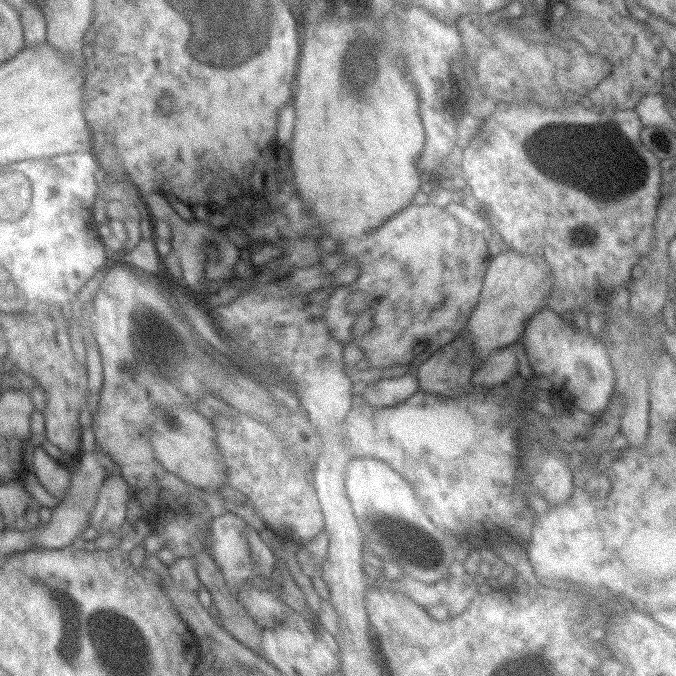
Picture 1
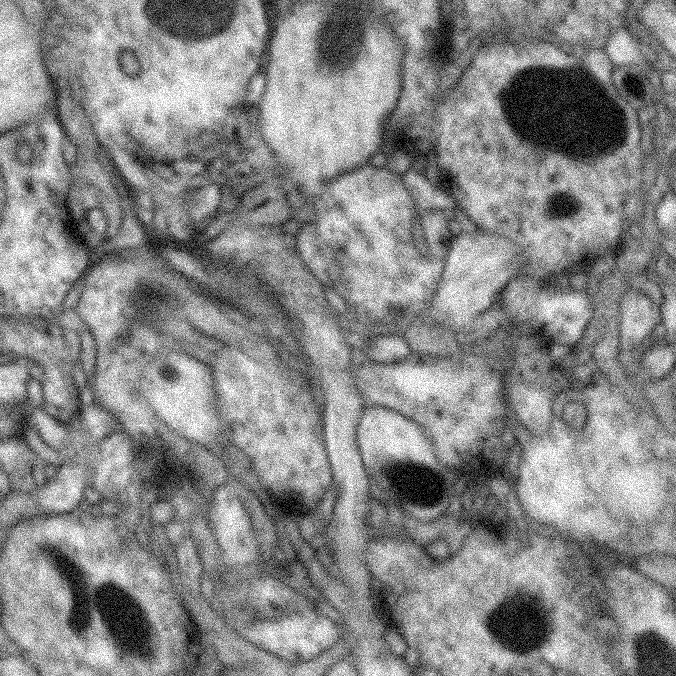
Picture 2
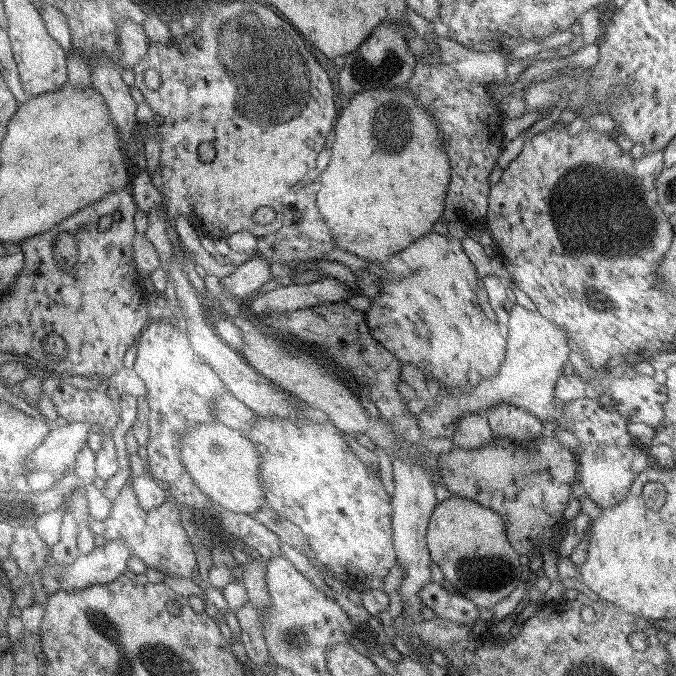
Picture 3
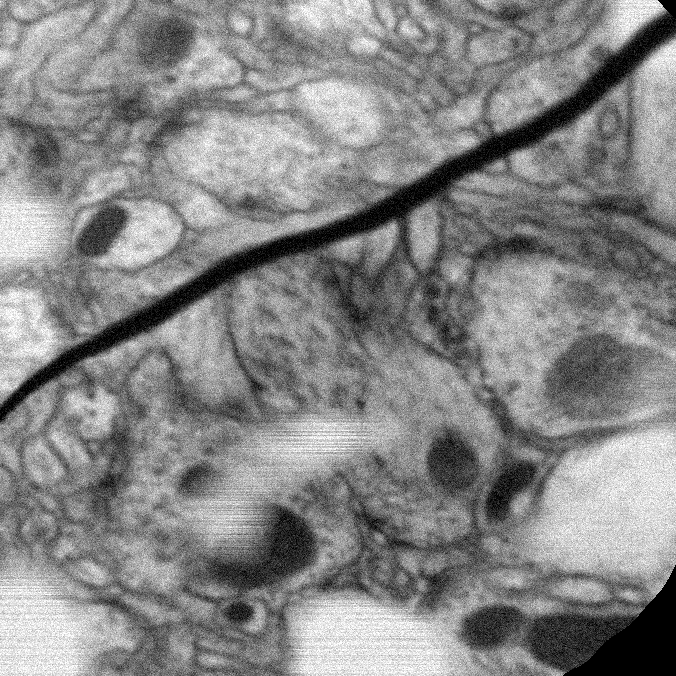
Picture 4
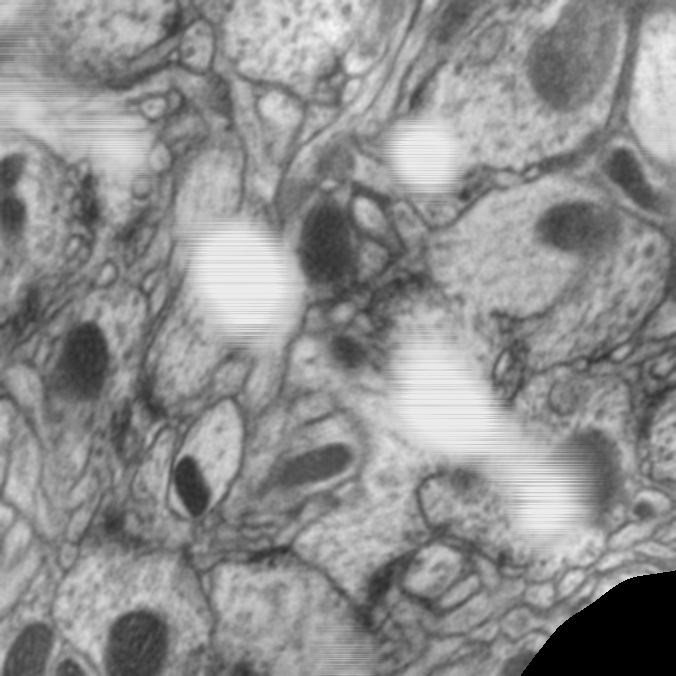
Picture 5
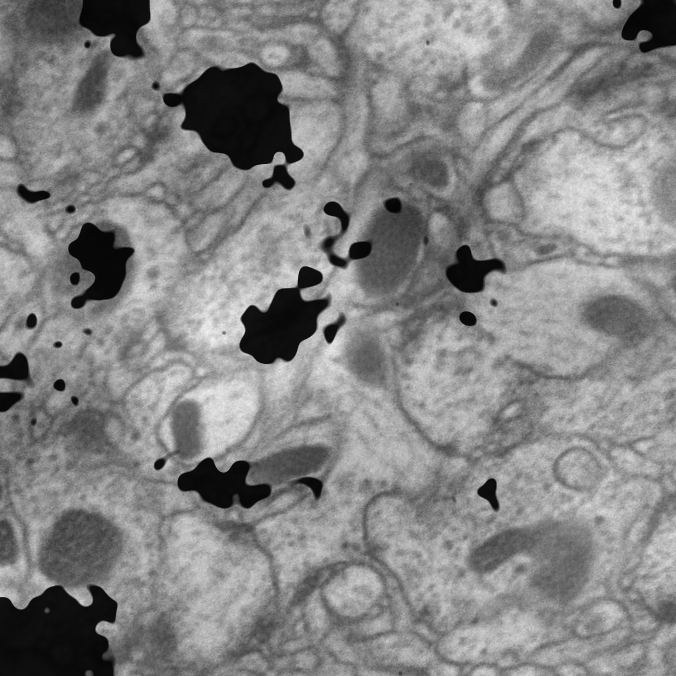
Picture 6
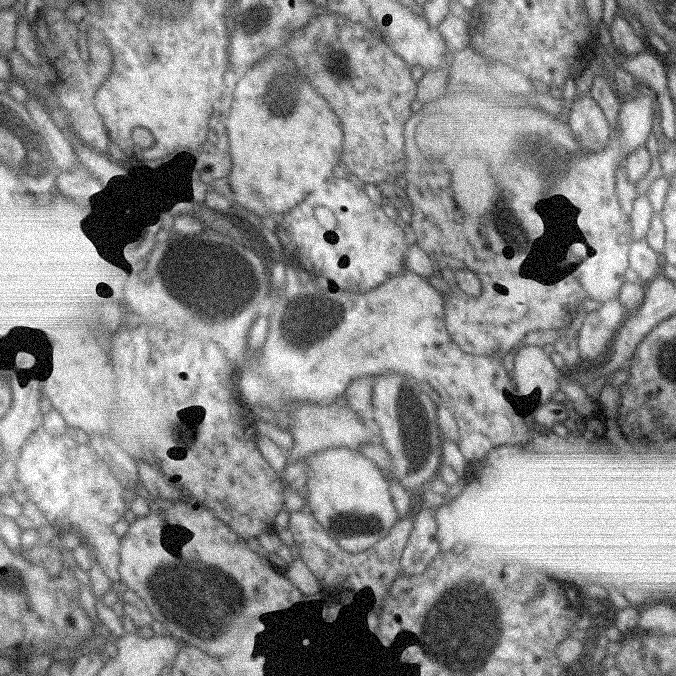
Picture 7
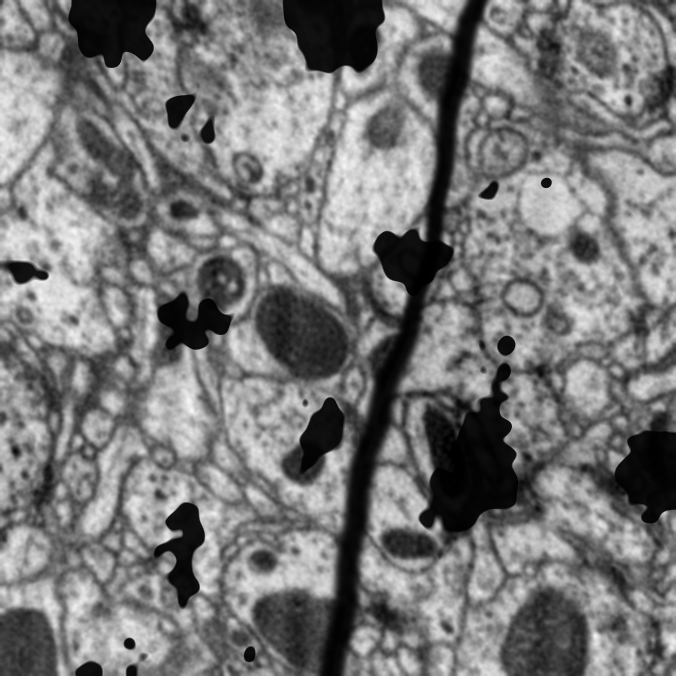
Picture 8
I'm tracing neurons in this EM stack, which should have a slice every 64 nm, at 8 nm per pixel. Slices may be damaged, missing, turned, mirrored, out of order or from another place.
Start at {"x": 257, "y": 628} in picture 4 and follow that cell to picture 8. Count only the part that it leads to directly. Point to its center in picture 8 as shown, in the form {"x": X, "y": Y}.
{"x": 667, "y": 153}

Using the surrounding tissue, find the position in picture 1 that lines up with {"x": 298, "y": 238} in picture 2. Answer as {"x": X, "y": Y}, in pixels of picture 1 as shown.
{"x": 326, "y": 304}

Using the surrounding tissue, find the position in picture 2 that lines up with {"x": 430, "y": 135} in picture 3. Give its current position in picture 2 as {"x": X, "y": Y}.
{"x": 381, "y": 54}

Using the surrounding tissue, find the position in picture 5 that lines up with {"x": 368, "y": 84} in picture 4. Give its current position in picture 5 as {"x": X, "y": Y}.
{"x": 191, "y": 168}

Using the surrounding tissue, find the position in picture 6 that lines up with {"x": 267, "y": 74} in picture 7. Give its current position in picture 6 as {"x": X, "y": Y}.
{"x": 626, "y": 297}

